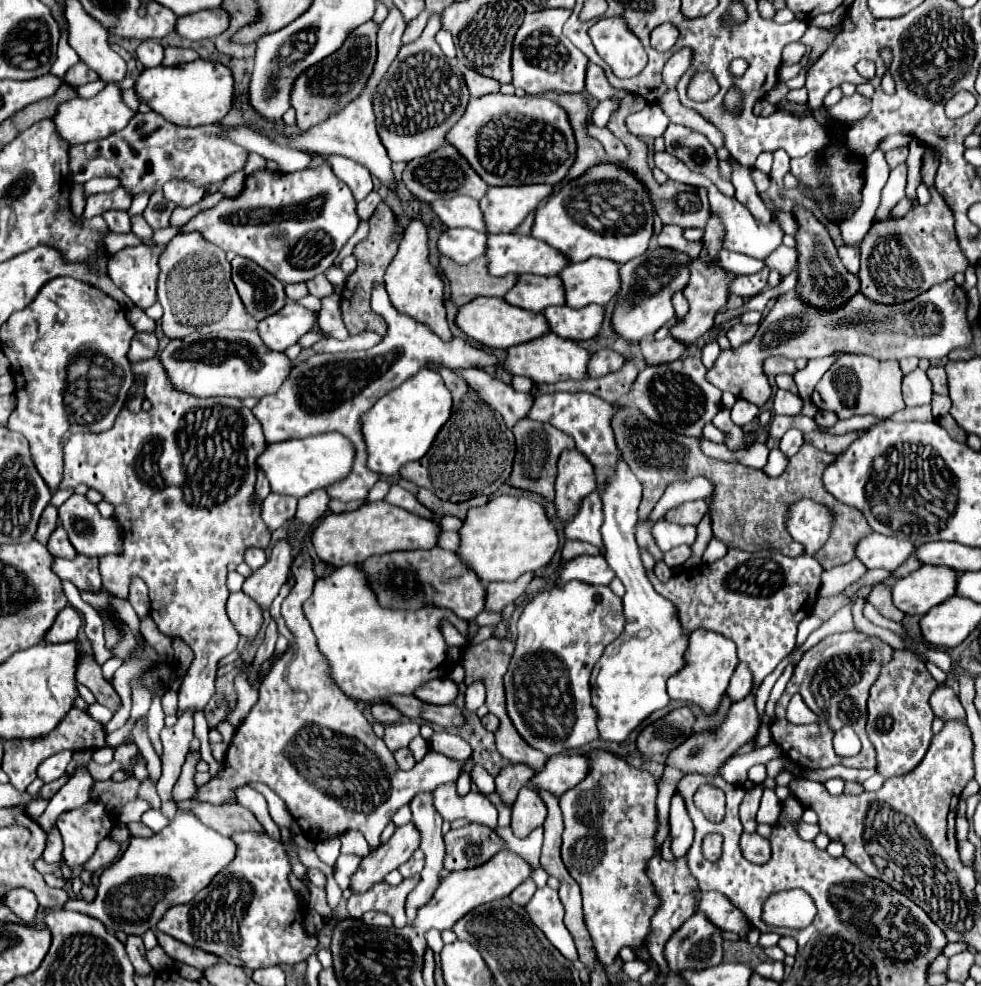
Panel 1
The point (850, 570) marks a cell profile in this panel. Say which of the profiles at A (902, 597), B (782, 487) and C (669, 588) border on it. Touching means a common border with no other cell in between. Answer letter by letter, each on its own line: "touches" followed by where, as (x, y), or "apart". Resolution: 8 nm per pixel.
A: apart
B: touches (840, 565)
C: touches (820, 582)

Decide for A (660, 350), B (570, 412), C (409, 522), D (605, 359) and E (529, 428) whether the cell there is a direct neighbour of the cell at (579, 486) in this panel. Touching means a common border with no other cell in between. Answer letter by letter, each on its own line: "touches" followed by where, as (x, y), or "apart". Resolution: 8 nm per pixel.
A: apart
B: touches (591, 463)
C: apart
D: apart
E: touches (557, 471)

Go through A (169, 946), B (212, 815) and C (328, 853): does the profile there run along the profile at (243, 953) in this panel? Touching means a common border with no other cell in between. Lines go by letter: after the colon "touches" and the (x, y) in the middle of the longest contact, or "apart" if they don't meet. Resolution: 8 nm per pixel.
A: touches (188, 944)
B: touches (247, 831)
C: apart

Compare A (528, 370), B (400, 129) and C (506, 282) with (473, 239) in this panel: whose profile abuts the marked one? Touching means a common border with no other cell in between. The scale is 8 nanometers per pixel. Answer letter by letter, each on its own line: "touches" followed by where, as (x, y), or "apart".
A: apart
B: apart
C: touches (459, 262)

